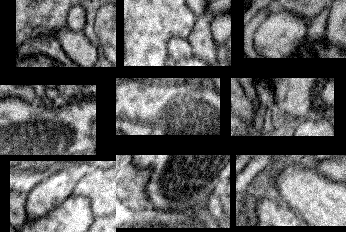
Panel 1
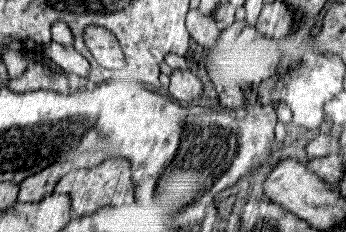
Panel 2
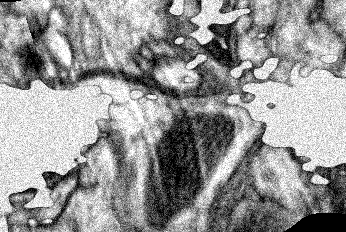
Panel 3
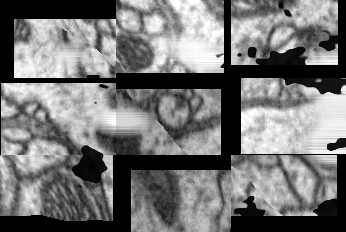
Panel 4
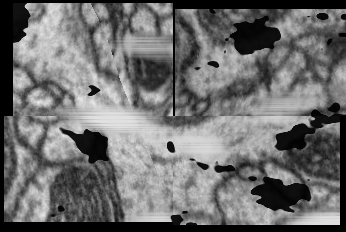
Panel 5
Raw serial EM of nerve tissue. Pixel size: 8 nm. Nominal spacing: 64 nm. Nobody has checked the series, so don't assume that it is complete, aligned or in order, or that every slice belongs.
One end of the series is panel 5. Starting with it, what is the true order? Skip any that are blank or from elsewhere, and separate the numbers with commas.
5, 4, 3, 2, 1

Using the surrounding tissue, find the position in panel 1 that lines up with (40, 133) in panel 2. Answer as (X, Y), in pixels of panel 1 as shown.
(18, 136)

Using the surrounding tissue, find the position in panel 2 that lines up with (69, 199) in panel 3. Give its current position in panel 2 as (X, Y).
(61, 179)

